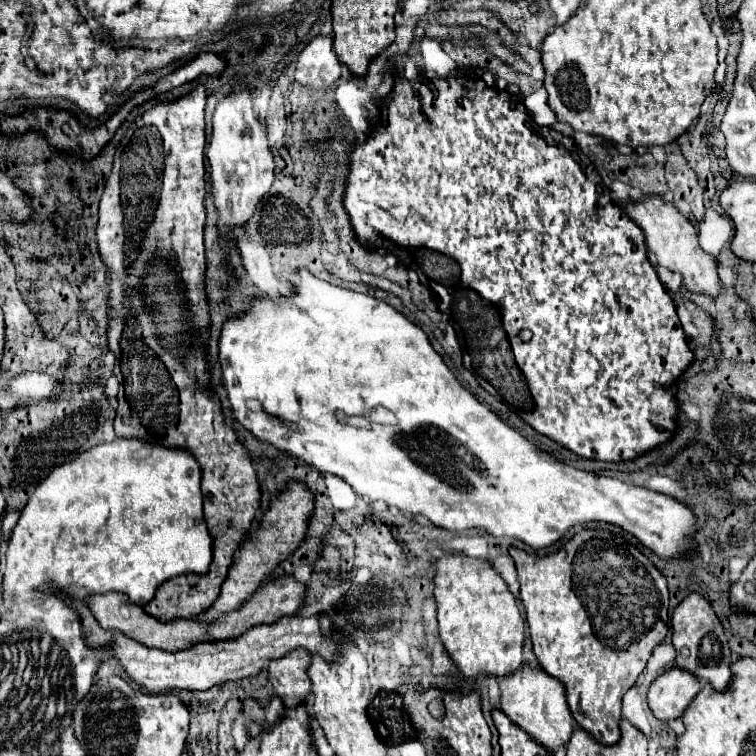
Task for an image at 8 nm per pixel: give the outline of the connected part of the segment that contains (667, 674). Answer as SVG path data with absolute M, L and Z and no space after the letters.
M675 666L665 670L651 682L647 702L661 722L669 722L671 718L679 718L685 712L699 690L699 680L695 676L689 676L689 672L681 672L681 668Z

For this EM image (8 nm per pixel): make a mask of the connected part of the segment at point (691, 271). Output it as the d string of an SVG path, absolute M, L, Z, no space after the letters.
M649 194L635 204L627 204L625 212L645 232L647 248L657 256L657 262L663 264L667 270L681 274L683 278L681 286L685 290L693 294L707 294L707 296L717 296L721 292L721 282L717 276L717 260L711 254L701 250L701 246L697 244L695 226L689 222L687 216L683 216L673 206L673 202L665 200L663 196Z

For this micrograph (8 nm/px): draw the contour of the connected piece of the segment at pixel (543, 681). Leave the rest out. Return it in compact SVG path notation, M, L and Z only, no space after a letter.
M521 664L517 672L511 672L505 678L499 678L501 688L501 712L505 712L517 726L529 732L539 744L555 750L559 744L565 744L573 734L573 716L567 706L565 686L545 674L543 668Z

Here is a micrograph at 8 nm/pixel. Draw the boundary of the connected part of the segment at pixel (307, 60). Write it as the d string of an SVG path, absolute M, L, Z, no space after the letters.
M333 34L315 36L307 42L297 60L295 80L311 88L329 88L341 76L341 64L333 50Z

